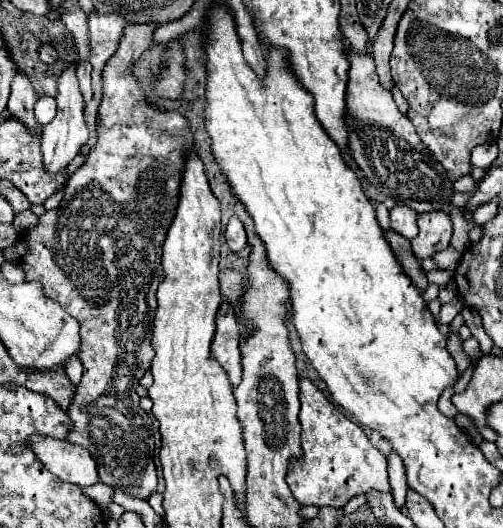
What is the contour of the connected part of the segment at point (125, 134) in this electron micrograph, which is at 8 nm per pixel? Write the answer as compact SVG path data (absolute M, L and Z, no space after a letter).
M128 25L124 29L118 51L106 63L102 73L104 99L98 107L98 117L102 123L98 129L100 137L92 147L88 161L78 167L66 183L66 193L60 205L52 211L46 211L42 217L38 217L34 227L26 229L22 235L26 253L18 259L26 279L42 283L44 293L56 299L80 323L80 359L84 365L84 375L76 397L66 411L72 421L72 431L68 431L66 441L84 445L92 453L104 485L122 489L138 499L148 499L156 491L158 479L152 459L152 419L138 405L140 397L136 395L136 387L142 375L150 369L154 357L150 333L154 331L154 317L158 309L156 289L164 279L160 263L162 243L178 205L178 187L184 165L180 155L188 145L192 145L188 119L176 111L162 111L154 107L146 99L140 81L130 73L134 61L140 59L140 55L152 45L152 29L154 25Z

